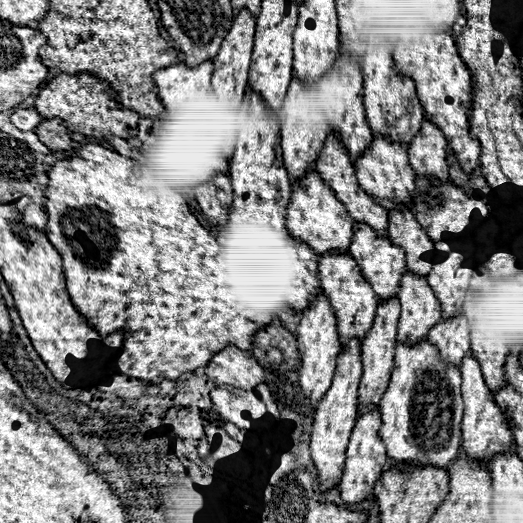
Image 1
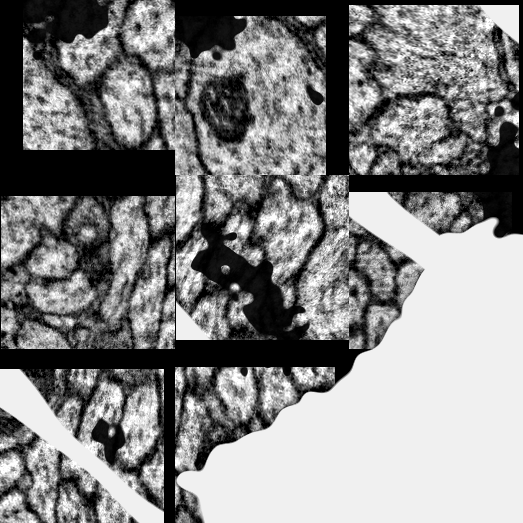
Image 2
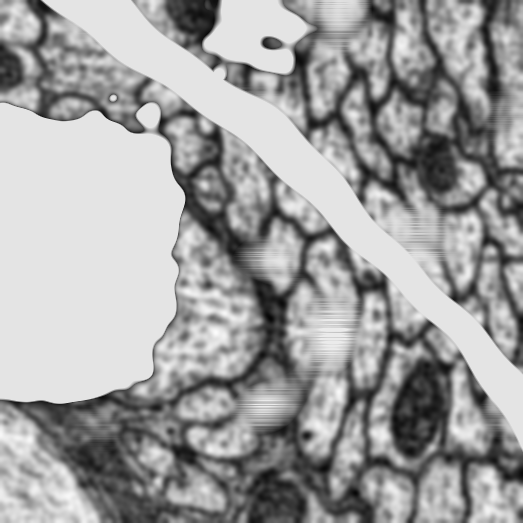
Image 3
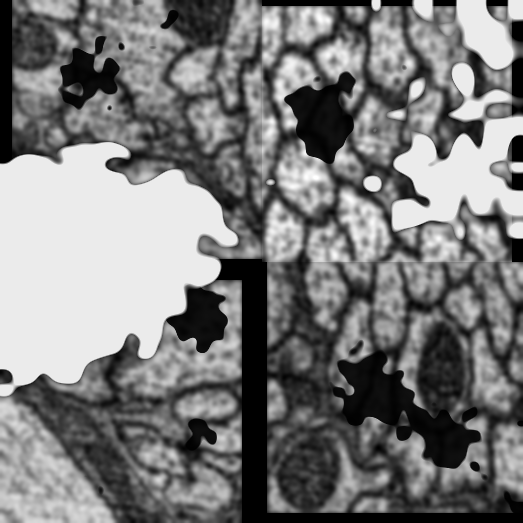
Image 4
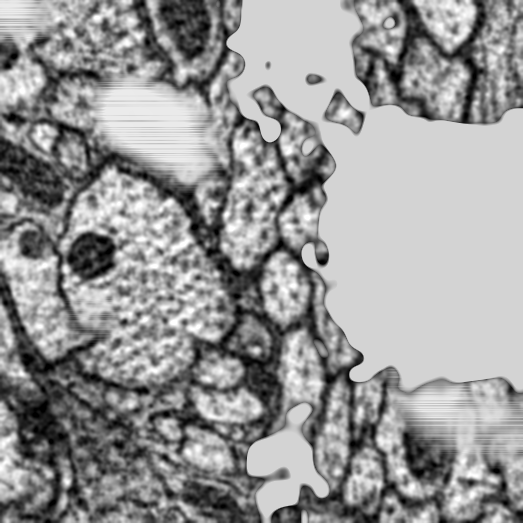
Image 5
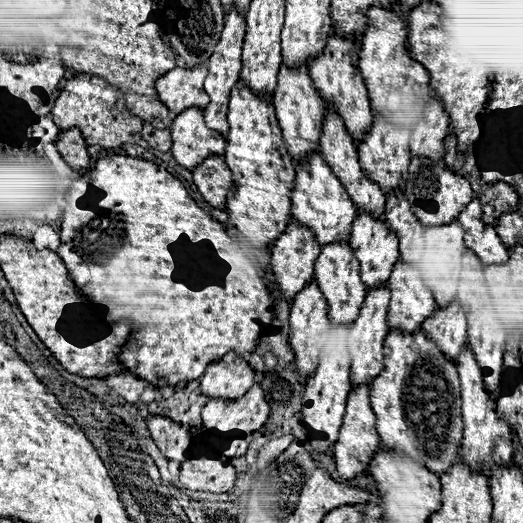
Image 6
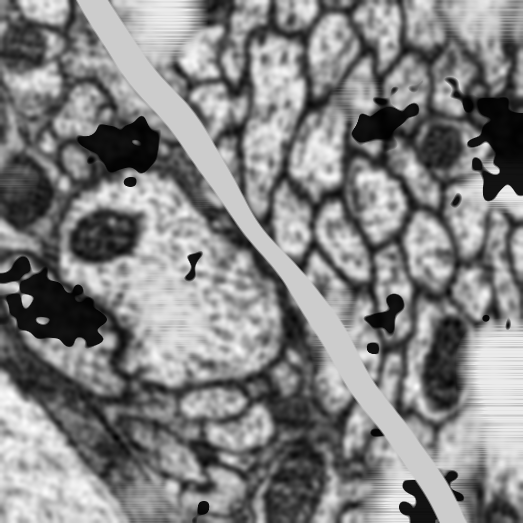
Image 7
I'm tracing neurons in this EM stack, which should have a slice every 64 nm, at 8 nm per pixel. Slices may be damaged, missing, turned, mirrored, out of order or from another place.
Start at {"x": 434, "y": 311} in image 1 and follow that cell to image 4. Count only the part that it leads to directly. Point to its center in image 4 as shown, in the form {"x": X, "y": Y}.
{"x": 426, "y": 279}

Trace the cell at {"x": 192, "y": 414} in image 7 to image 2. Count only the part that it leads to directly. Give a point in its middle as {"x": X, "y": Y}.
{"x": 52, "y": 259}

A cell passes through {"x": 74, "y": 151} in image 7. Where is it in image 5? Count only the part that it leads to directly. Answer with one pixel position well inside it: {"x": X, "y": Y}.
{"x": 73, "y": 155}

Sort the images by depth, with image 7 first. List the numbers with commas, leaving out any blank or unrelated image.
7, 4, 3, 6, 1, 2, 5

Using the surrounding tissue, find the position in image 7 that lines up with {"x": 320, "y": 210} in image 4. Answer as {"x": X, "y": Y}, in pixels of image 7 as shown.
{"x": 326, "y": 205}

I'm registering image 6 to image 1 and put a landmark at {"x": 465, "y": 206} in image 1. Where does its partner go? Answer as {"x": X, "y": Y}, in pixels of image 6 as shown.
{"x": 451, "y": 195}

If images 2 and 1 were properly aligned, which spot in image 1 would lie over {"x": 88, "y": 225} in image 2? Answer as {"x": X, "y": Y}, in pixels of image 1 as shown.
{"x": 271, "y": 342}

